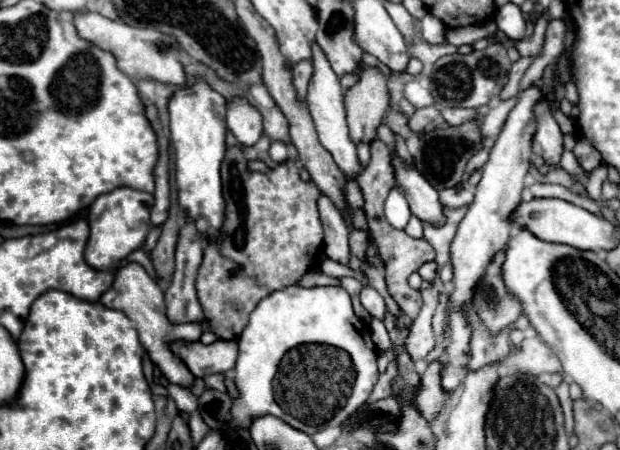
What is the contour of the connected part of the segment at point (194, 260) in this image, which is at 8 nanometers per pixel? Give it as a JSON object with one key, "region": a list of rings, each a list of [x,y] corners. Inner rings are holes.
{"region":[[[191,221],[185,223],[185,227],[179,233],[179,243],[177,243],[177,255],[175,255],[175,271],[169,287],[165,289],[165,303],[167,303],[167,317],[173,323],[199,323],[203,321],[203,311],[195,293],[195,275],[203,259],[203,239],[199,237],[197,229],[193,227]]]}

